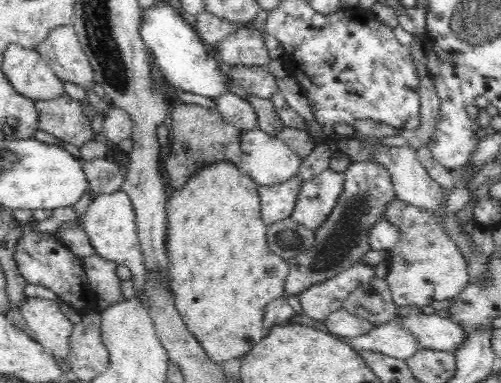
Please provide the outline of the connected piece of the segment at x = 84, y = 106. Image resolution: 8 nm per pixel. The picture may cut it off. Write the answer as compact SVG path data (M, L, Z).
M64 94L52 100L38 100L36 110L40 130L60 138L62 142L66 140L82 148L96 136L92 122L98 112L88 100L74 100L70 94Z

